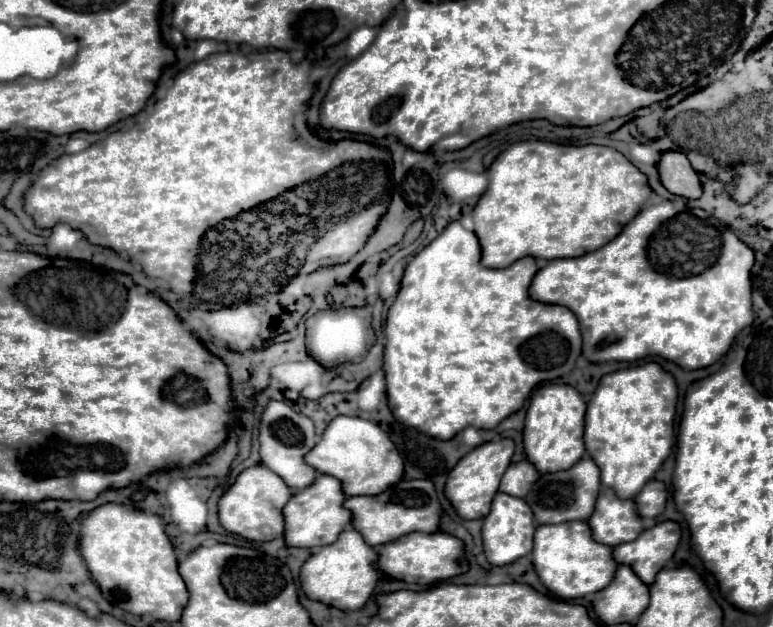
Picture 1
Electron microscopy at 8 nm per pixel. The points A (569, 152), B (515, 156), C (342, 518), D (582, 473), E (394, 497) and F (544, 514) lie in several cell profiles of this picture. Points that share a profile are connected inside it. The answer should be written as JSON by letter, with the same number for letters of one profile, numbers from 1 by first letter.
{"A":1,"B":1,"C":2,"D":3,"E":4,"F":3}

